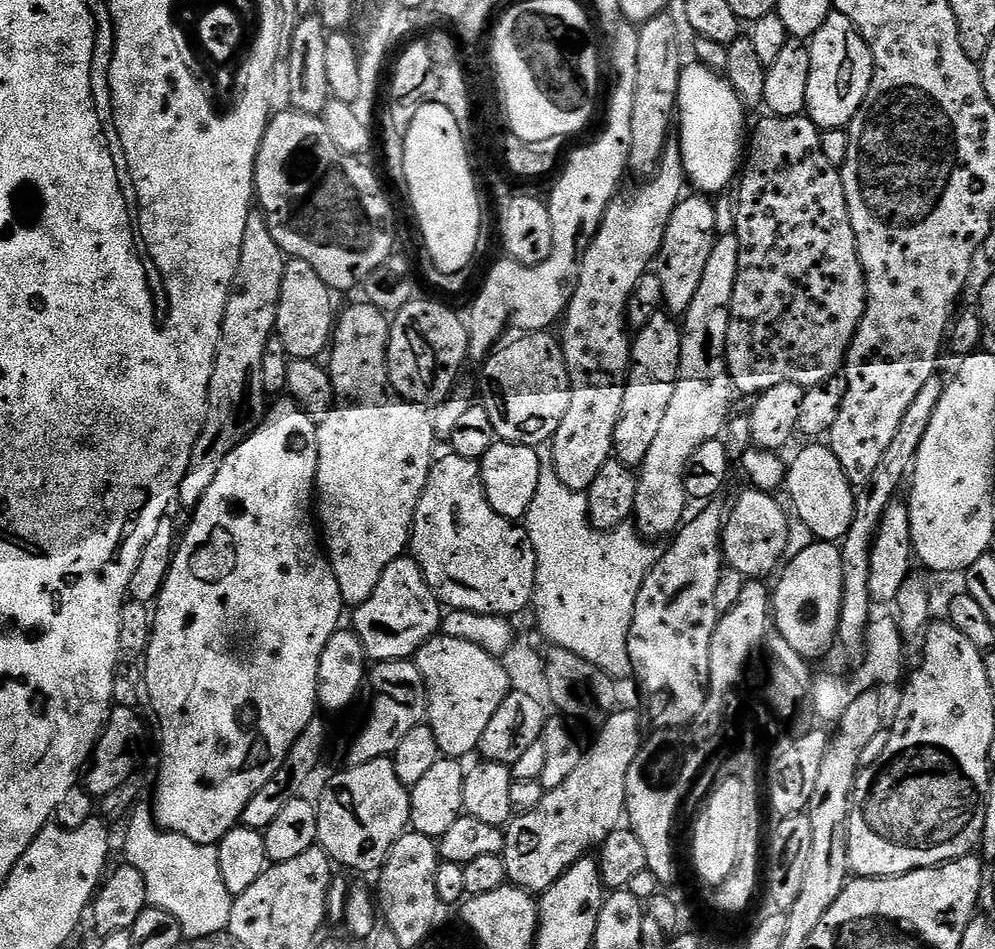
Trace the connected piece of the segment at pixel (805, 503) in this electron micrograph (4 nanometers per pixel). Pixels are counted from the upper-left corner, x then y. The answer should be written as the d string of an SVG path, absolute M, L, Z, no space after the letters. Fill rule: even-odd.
M808 442L786 468L786 489L800 520L820 542L843 541L854 522L857 493L842 470L831 447L824 442Z

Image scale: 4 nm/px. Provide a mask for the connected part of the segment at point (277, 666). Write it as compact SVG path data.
M280 398L276 405L267 409L263 422L254 429L252 433L241 441L232 453L222 462L221 469L218 470L218 476L211 483L210 488L202 494L201 501L198 502L194 511L191 513L192 521L188 524L188 529L183 529L182 535L179 537L176 554L172 558L172 565L168 571L166 582L162 586L160 595L154 604L154 619L152 621L152 640L148 644L148 651L144 664L144 684L148 687L148 700L152 703L152 708L156 711L156 716L160 719L160 732L164 735L164 757L160 760L160 781L156 784L156 804L154 803L154 811L156 813L156 823L164 829L165 832L177 832L186 838L190 838L199 844L219 844L220 840L231 828L237 827L241 823L246 806L250 802L250 798L254 798L254 794L258 794L258 790L262 790L262 786L266 786L266 782L276 773L277 767L284 764L286 754L292 751L296 740L304 733L306 728L310 726L312 720L317 719L318 712L318 689L320 687L320 659L322 658L322 650L326 650L326 642L330 642L330 638L341 627L340 615L346 611L346 605L342 594L338 590L338 578L334 578L334 570L328 564L328 558L325 549L322 547L321 537L318 535L318 524L308 511L313 511L314 508L314 493L316 490L316 471L318 470L318 427L317 421L309 416L295 400L291 398Z

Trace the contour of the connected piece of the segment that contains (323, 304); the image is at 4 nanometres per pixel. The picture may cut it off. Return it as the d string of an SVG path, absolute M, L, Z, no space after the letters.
M289 259L284 266L280 301L276 315L275 335L286 346L293 360L316 360L329 351L334 325L338 319L338 308L332 305L333 289L318 278L318 270L310 262Z

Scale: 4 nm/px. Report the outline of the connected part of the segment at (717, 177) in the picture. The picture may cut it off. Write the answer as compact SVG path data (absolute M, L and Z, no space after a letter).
M699 62L685 67L678 86L678 132L680 153L684 159L684 175L693 189L704 194L720 192L732 179L737 179L746 152L746 105L731 80Z

